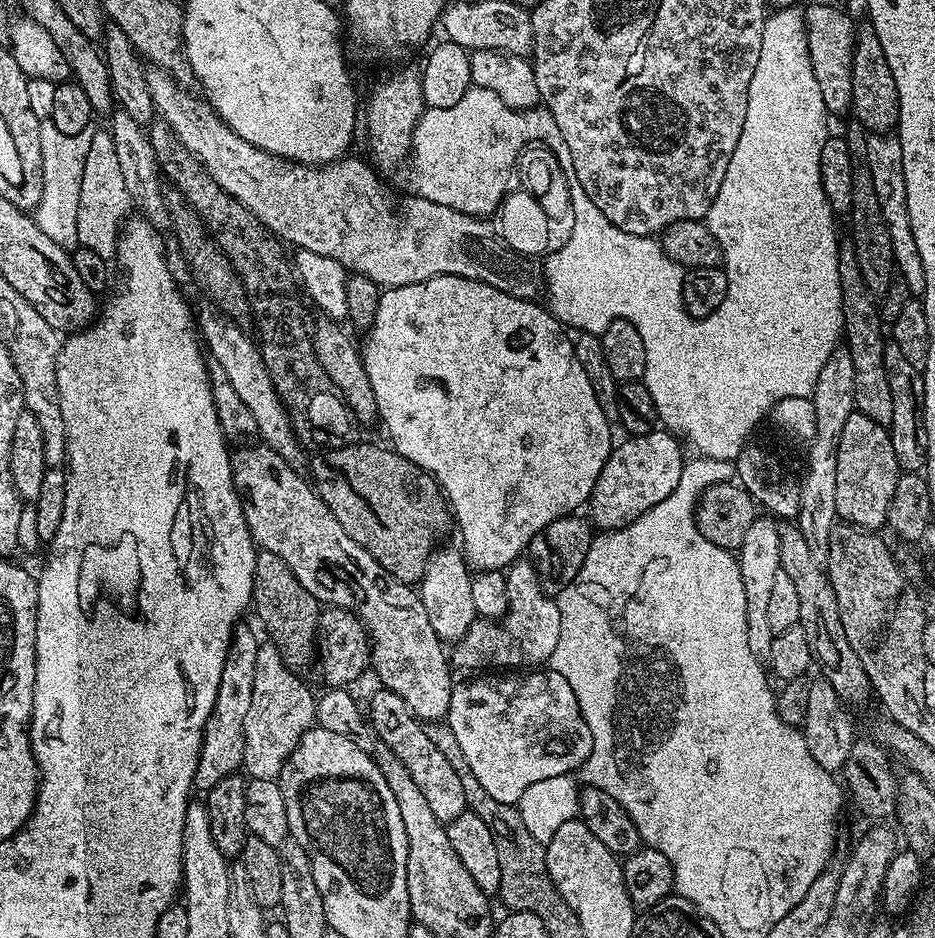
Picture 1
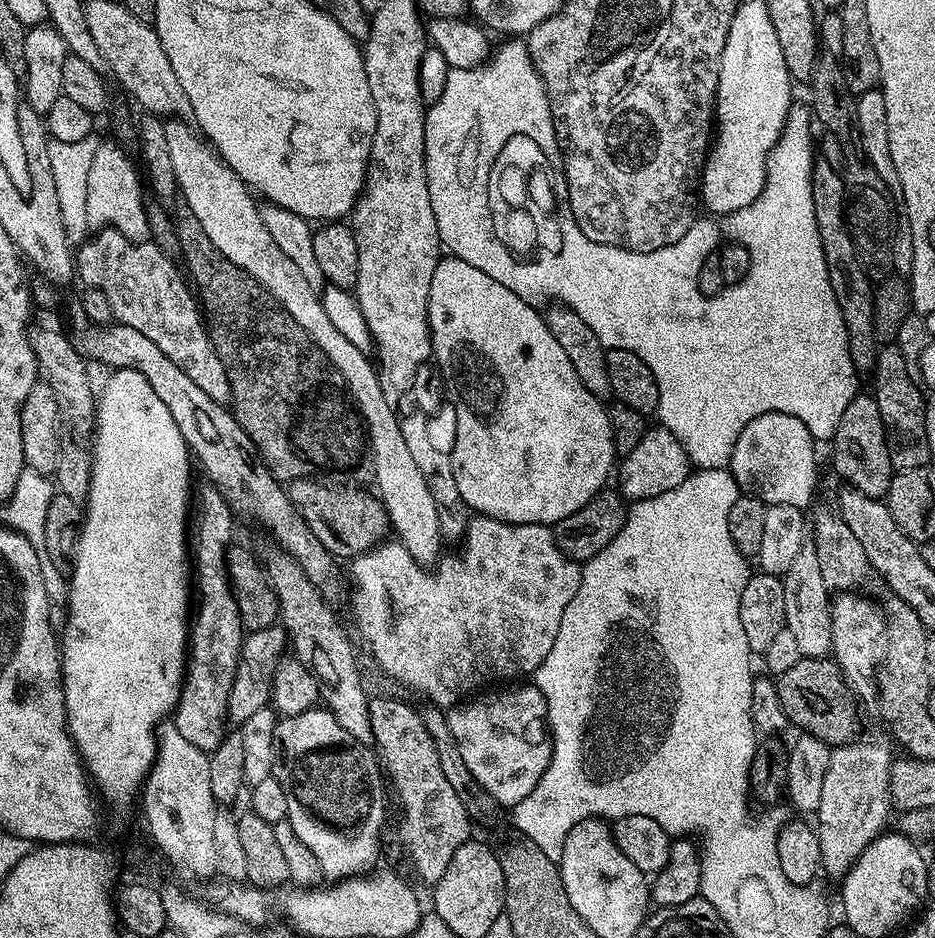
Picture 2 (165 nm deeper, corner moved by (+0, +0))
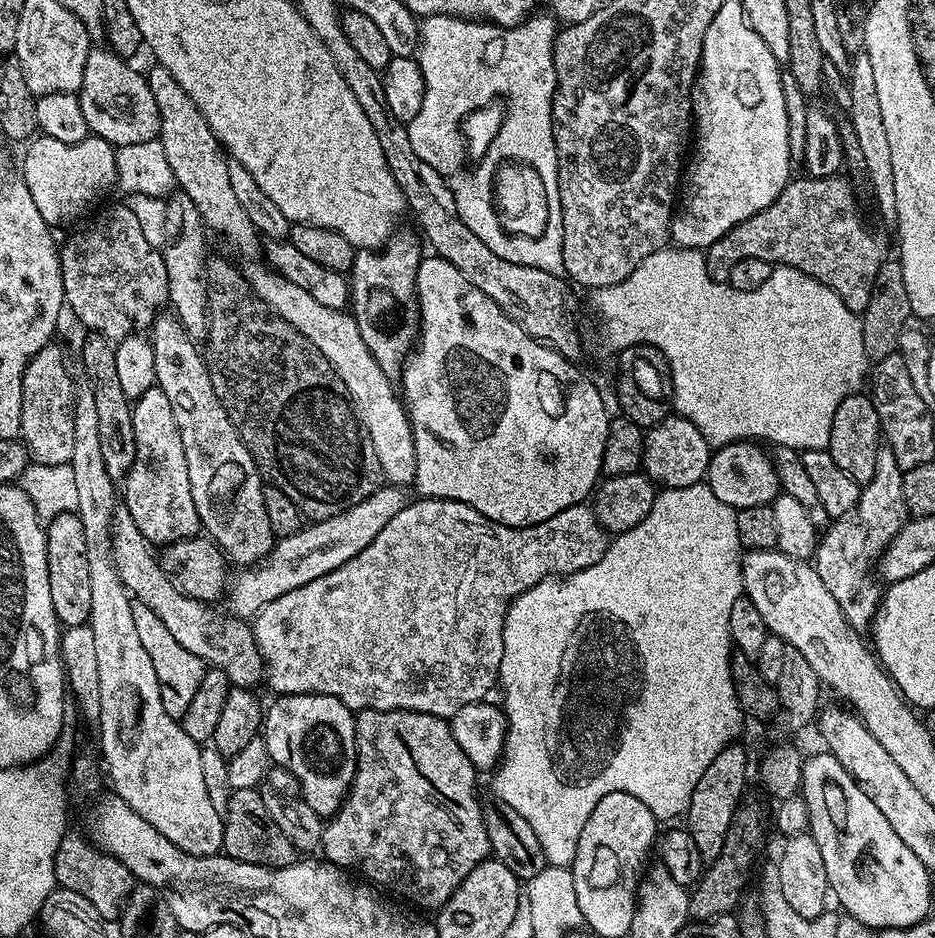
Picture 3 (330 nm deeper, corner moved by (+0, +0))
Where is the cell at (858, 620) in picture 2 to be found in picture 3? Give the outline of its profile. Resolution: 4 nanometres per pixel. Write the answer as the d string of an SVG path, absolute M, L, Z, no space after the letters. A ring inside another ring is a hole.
M881 446L878 466L874 466L874 478L861 487L860 497L853 508L845 516L835 517L829 523L816 545L814 567L818 578L822 578L826 590L834 594L834 602L838 602L842 614L846 614L846 622L857 630L867 629L876 618L882 588L876 585L874 569L884 549L910 519L902 490L903 481L904 473L894 460L891 449Z

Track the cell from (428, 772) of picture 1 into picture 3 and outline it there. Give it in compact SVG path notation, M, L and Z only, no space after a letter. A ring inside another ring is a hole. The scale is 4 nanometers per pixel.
M373 708L363 709L356 716L356 777L352 779L352 788L348 791L344 803L340 805L336 815L324 825L320 843L323 859L327 863L337 864L339 868L351 870L353 873L361 872L361 874L356 874L373 885L385 884L386 887L393 888L398 895L413 900L420 908L439 910L452 897L454 890L458 890L458 886L462 886L466 874L470 874L470 870L474 870L474 866L489 859L492 850L490 838L486 834L482 800L476 797L476 776L478 776L478 770L470 762L470 758L466 758L462 746L458 746L458 742L454 742L452 726L447 719L431 716L425 712L403 712L402 710L387 712Z

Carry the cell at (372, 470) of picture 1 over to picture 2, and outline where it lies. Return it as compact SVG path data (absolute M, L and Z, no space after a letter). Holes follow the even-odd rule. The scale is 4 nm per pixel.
M305 478L289 480L286 484L289 502L305 520L318 542L336 558L340 558L344 548L351 554L370 552L389 535L388 511L371 491L359 492L356 488L331 488L319 484L319 479Z

